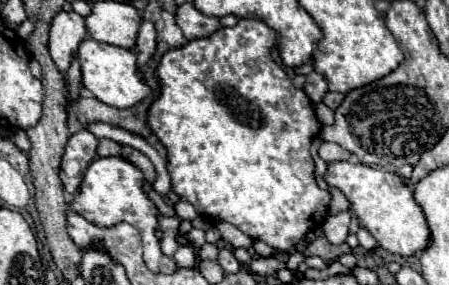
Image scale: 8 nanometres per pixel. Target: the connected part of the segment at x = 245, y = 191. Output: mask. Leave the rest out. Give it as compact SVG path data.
M238 19L234 27L220 27L208 37L168 49L156 69L160 95L150 105L146 123L166 149L172 191L182 201L192 203L200 215L214 223L232 223L272 249L290 251L310 229L320 227L328 213L330 193L322 191L314 179L310 141L320 125L312 103L274 63L274 45L276 33L260 19Z

